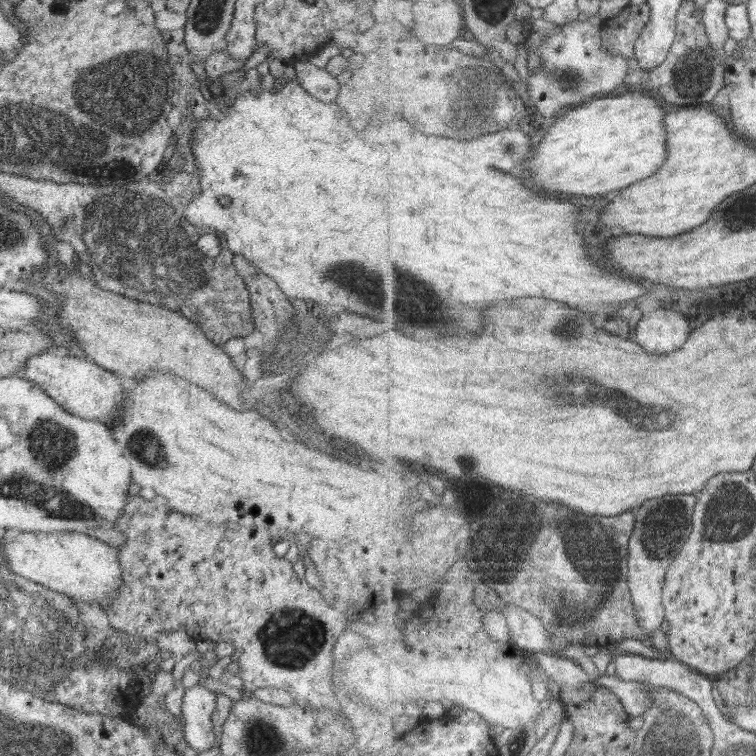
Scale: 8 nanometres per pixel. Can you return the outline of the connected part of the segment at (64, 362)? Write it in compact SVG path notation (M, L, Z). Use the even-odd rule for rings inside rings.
M56 349L39 352L28 359L20 376L35 382L48 396L72 414L88 420L107 422L111 414L123 406L123 392L128 389L125 381L87 357L63 356Z

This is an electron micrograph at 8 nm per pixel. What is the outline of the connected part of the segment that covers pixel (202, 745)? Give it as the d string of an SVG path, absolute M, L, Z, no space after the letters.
M196 681L196 684L186 688L183 694L181 718L184 722L184 738L198 753L218 743L218 736L215 736L212 728L217 693L208 690L206 684L199 684Z

